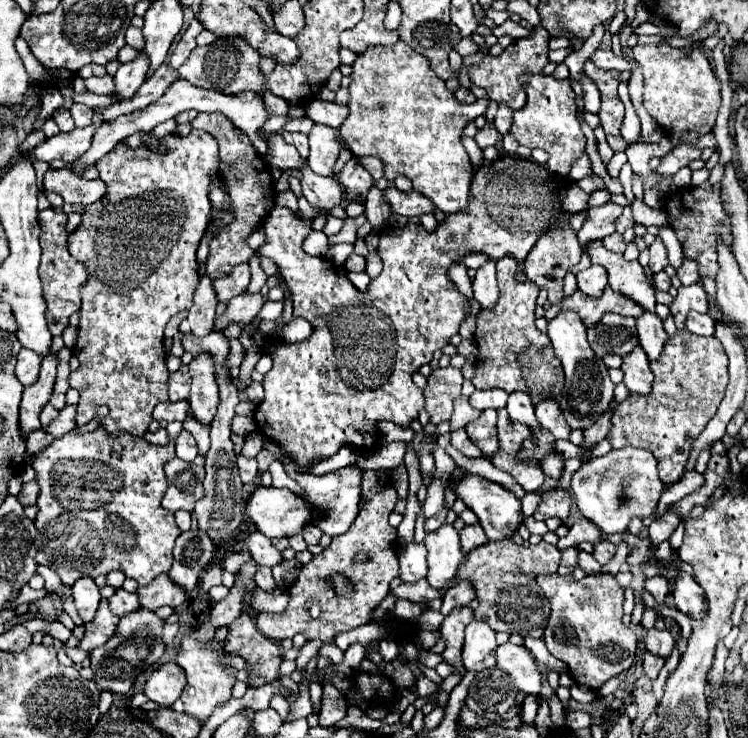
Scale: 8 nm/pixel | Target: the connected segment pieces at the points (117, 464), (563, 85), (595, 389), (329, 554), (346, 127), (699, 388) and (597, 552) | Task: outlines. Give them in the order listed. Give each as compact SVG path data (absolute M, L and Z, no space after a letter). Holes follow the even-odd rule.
M170 423L168 425L168 445L150 445L146 443L144 439L140 437L132 437L128 433L120 433L120 435L110 435L106 433L104 429L96 429L92 433L66 433L62 439L58 441L52 441L46 449L38 451L34 455L34 461L32 461L32 467L36 471L36 481L40 485L40 497L38 497L38 515L34 519L34 525L36 525L36 563L38 565L46 565L50 567L60 579L64 585L74 585L74 581L78 579L78 575L88 575L88 577L98 577L98 575L106 575L108 571L112 569L120 569L126 577L134 579L138 585L148 585L150 581L154 581L158 575L162 573L168 573L168 565L172 565L172 545L176 541L176 537L180 535L180 529L174 521L174 515L172 513L166 513L160 505L162 501L162 495L164 495L164 489L168 487L168 481L166 481L166 475L164 475L164 463L168 463L170 459L174 459L174 441L176 437L180 435L182 431L182 423Z
M524 73L520 75L520 85L526 91L526 105L520 111L514 111L510 135L530 149L540 147L548 151L548 169L558 175L568 175L572 163L582 157L586 147L586 137L580 131L580 123L576 119L576 93L568 79L558 81L552 75L542 73Z
M560 311L552 321L548 321L548 337L566 373L566 389L558 397L560 409L570 429L586 429L598 421L614 397L614 383L608 377L608 367L604 361L596 359L592 349L588 349L586 327L574 311Z
M364 471L362 481L362 495L366 499L366 507L360 511L348 533L334 537L332 543L316 555L308 565L302 567L300 577L290 587L290 603L284 613L260 613L256 617L256 627L274 641L294 637L302 633L306 639L320 639L324 643L332 643L334 637L342 631L350 631L354 627L360 627L368 623L368 615L374 611L374 607L380 605L382 599L388 595L388 583L400 575L400 567L396 561L396 529L388 523L388 517L398 501L396 491L388 485L380 491L376 491L378 479L374 471ZM366 553L372 561L368 563L356 563L354 555ZM330 573L346 573L346 579L352 583L354 591L352 595L338 595L334 593L330 585ZM306 599L312 599L316 605L320 605L322 613L318 619L312 619L308 611L304 611Z
M402 41L394 43L394 45L376 45L368 51L364 51L362 55L358 55L356 63L352 65L352 83L350 83L350 103L348 103L348 109L350 109L350 115L346 117L346 121L342 123L340 127L340 135L344 137L344 141L348 143L350 151L358 157L366 157L366 155L376 155L380 157L386 165L386 179L394 181L398 175L406 175L412 183L414 183L414 189L426 197L430 197L434 201L434 205L444 213L444 215L452 215L452 213L460 213L466 209L468 205L468 195L470 195L470 181L472 181L472 165L470 165L470 157L466 153L466 149L462 147L462 141L460 141L460 135L462 135L462 129L466 127L468 121L474 121L478 115L486 113L486 105L488 105L488 99L478 99L476 103L472 105L464 105L464 103L458 103L454 93L446 89L444 81L440 81L436 77L436 73L432 73L430 65L428 65L428 59L426 57L420 57L418 53L412 53L412 49L408 49L408 45L404 45Z
M676 329L676 335L666 341L660 357L652 361L650 367L654 373L652 391L642 397L630 393L626 401L616 405L606 439L616 449L632 445L652 451L658 461L660 479L674 483L684 475L692 441L704 431L704 425L712 419L712 413L716 413L724 397L728 385L728 357L716 337L696 337L686 329Z
M600 541L594 545L592 555L600 565L606 565L606 561L610 561L610 557L614 555L614 545L610 541Z

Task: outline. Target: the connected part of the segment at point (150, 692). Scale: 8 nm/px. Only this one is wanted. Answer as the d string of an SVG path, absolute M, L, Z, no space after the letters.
M166 663L160 665L146 681L144 695L154 701L158 707L170 707L186 687L184 671L180 671L178 665Z

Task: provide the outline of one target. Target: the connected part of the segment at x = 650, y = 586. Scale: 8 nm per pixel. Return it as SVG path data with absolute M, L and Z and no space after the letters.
M652 577L646 581L646 589L652 593L652 597L656 601L664 601L666 595L668 595L668 581L664 577Z

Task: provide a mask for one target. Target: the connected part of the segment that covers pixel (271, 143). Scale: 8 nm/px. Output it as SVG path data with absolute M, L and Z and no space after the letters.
M272 133L266 137L268 143L268 155L270 155L270 167L278 169L296 169L300 171L306 165L306 159L302 159L294 145L288 145L280 135Z

